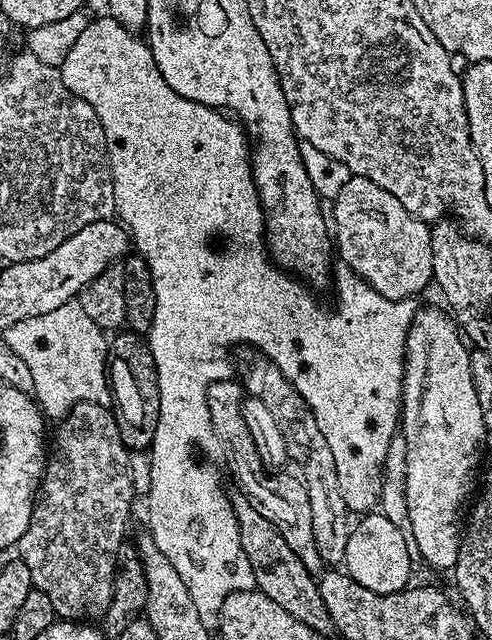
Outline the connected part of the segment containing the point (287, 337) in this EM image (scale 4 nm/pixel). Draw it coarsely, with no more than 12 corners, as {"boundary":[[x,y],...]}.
{"boundary":[[95,17],[60,69],[156,292],[148,533],[236,589],[206,393],[255,346],[349,509],[400,430],[408,298],[274,265],[247,131]]}

